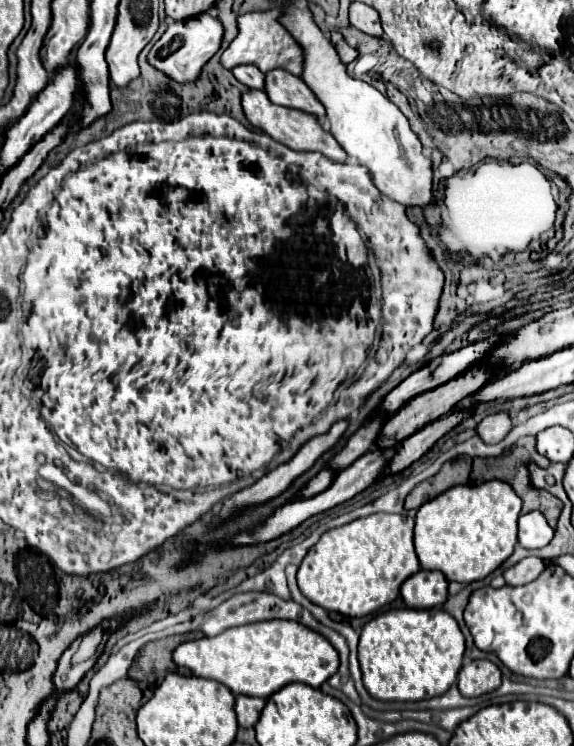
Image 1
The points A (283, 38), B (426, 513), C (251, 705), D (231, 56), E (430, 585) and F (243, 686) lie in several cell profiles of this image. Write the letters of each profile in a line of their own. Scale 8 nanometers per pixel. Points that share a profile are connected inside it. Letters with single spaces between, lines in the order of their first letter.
A D
B
C
E
F

